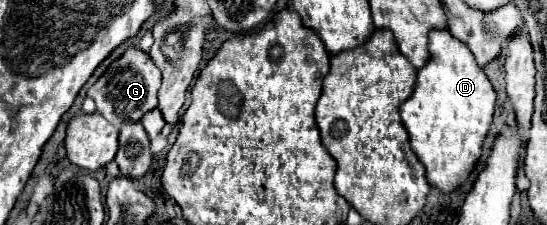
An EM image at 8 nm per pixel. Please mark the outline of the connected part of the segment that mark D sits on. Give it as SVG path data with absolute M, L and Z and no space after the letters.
M434 28L428 34L428 52L430 58L426 64L418 70L418 80L412 96L400 106L402 122L410 134L410 144L420 162L426 166L426 178L430 184L438 186L444 192L454 190L460 186L472 168L476 166L480 154L482 154L482 142L488 134L492 116L494 116L494 104L496 104L496 92L492 88L492 82L484 74L482 68L478 68L474 54L470 54L470 48L462 44L462 40L454 38L448 28Z

